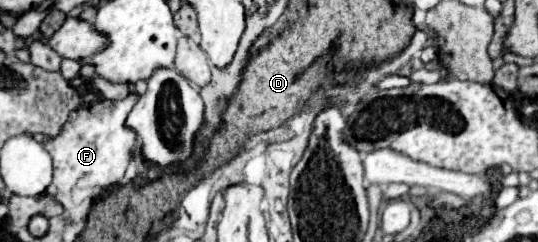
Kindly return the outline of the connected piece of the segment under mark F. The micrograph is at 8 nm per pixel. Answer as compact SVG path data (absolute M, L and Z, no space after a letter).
M129 94L125 100L101 100L93 106L81 106L69 114L69 120L63 124L63 130L45 142L45 150L53 158L53 182L47 192L53 194L53 200L59 202L67 214L69 224L87 220L91 206L111 188L115 188L129 162L131 146L135 144L135 132L125 126L125 118L137 102L135 94Z

